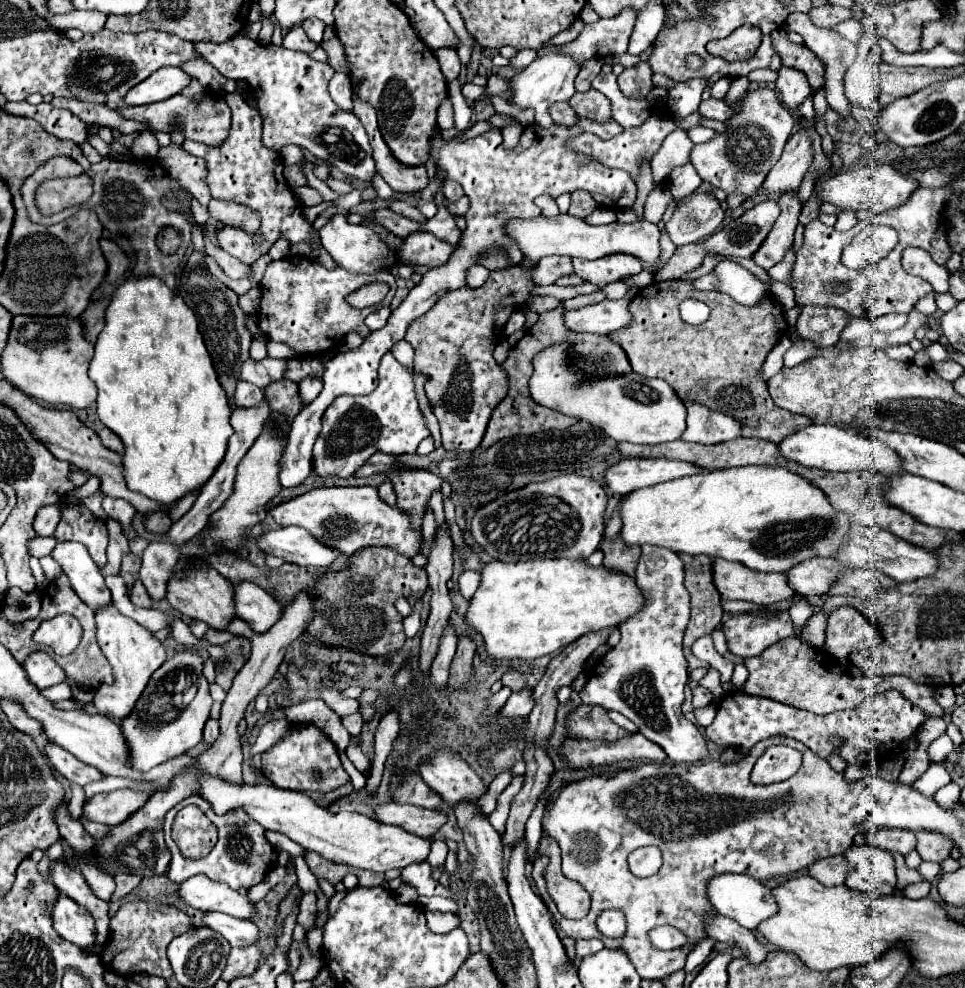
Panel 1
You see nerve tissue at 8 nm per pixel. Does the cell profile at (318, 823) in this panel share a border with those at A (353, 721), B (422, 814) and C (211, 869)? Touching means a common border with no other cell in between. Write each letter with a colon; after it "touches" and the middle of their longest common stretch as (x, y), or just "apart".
A: apart
B: touches (403, 828)
C: touches (228, 812)

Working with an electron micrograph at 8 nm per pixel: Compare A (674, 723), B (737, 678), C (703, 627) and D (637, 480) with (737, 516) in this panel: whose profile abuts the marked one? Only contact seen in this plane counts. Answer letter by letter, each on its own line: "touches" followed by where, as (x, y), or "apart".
A: touches (661, 546)
B: apart
C: touches (697, 554)
D: touches (662, 483)

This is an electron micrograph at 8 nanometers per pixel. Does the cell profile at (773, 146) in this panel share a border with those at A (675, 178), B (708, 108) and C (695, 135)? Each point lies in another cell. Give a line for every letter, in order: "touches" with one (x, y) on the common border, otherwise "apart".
A: touches (696, 171)
B: touches (730, 115)
C: touches (706, 141)

